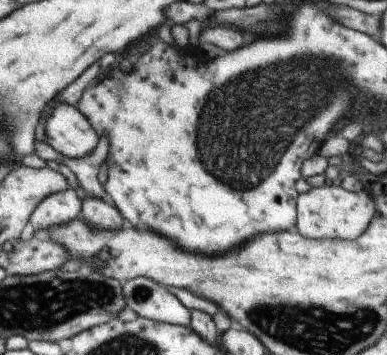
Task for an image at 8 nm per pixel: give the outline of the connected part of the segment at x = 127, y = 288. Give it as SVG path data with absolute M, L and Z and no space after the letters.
M137 277L122 282L122 292L127 307L139 317L158 323L191 326L191 313L166 286L154 280Z

